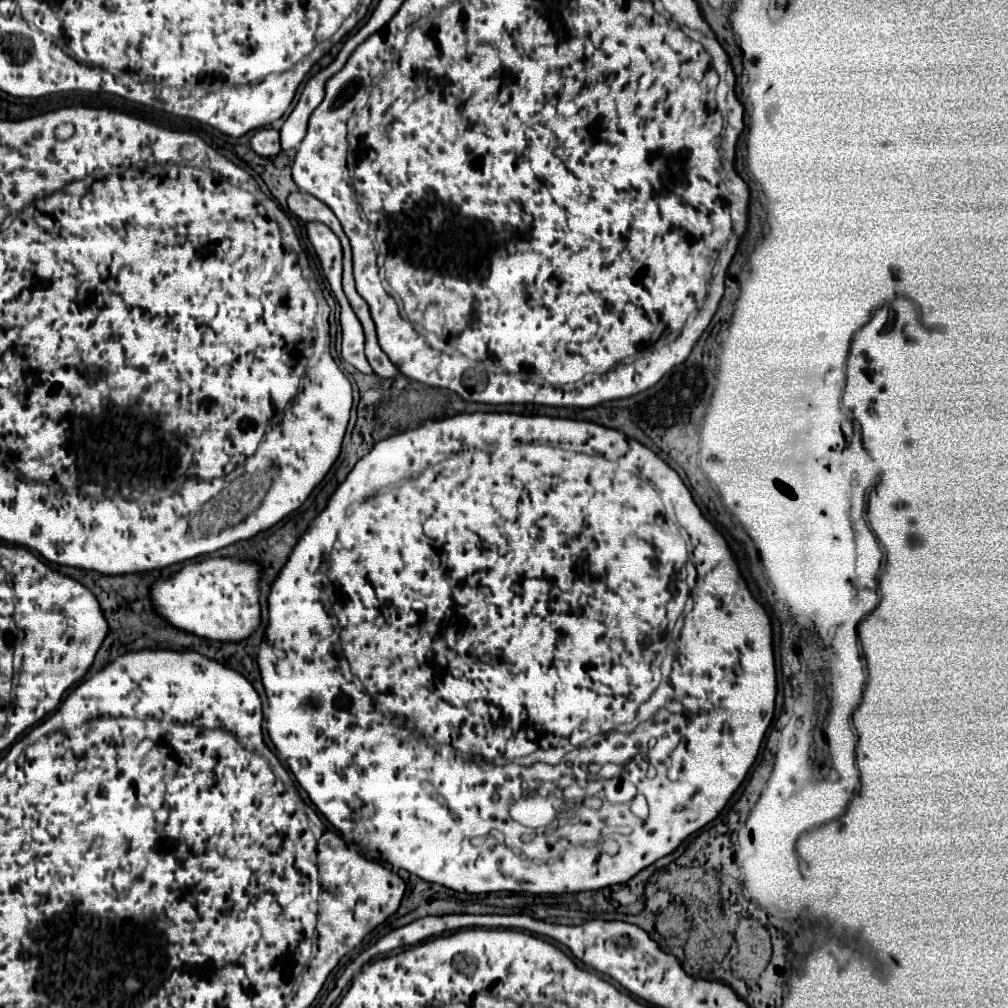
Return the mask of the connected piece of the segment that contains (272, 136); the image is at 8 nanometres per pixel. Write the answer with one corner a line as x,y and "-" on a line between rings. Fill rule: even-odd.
262,128
252,136
252,150
260,156
276,156
280,152
280,136
274,128

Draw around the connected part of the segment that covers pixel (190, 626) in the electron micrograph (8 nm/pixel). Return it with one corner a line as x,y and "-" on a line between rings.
208,558
184,566
170,580
158,582
152,588
152,602
156,612
180,630
210,640
238,642
248,638
260,624
258,576
258,564
232,558

